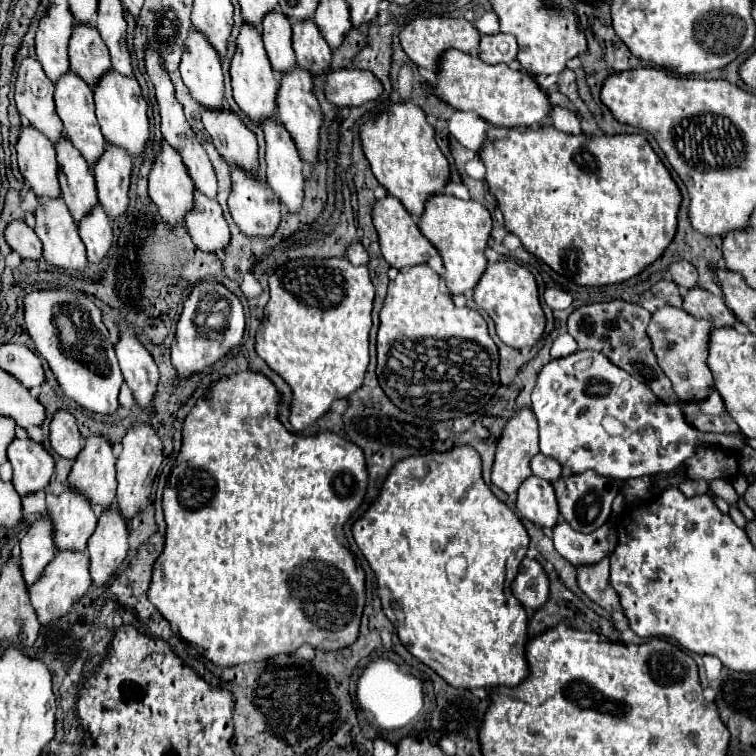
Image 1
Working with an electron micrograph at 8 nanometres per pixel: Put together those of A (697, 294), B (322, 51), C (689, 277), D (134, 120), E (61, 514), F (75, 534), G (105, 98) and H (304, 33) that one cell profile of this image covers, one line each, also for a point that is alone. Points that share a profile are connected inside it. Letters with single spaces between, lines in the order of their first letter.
A
B H
C
D G
E F

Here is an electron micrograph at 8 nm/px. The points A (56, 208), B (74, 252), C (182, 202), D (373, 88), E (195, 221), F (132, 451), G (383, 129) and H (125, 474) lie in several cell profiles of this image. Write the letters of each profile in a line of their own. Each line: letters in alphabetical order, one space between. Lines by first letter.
A B
C
D
E
F H
G

